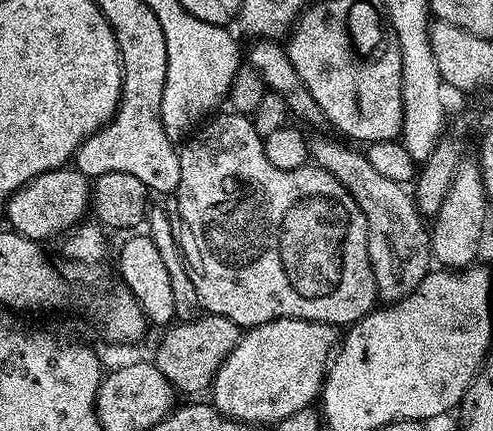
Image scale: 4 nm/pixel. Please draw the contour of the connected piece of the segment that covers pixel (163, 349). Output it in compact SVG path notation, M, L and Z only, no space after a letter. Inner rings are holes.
M202 314L196 319L178 322L164 332L165 335L157 343L157 356L155 362L159 373L171 381L171 385L178 392L193 397L196 391L210 386L215 373L227 361L231 349L240 341L243 331L235 325L235 321L227 321L227 317ZM178 326L178 327L177 327ZM166 334L166 335L165 335Z

